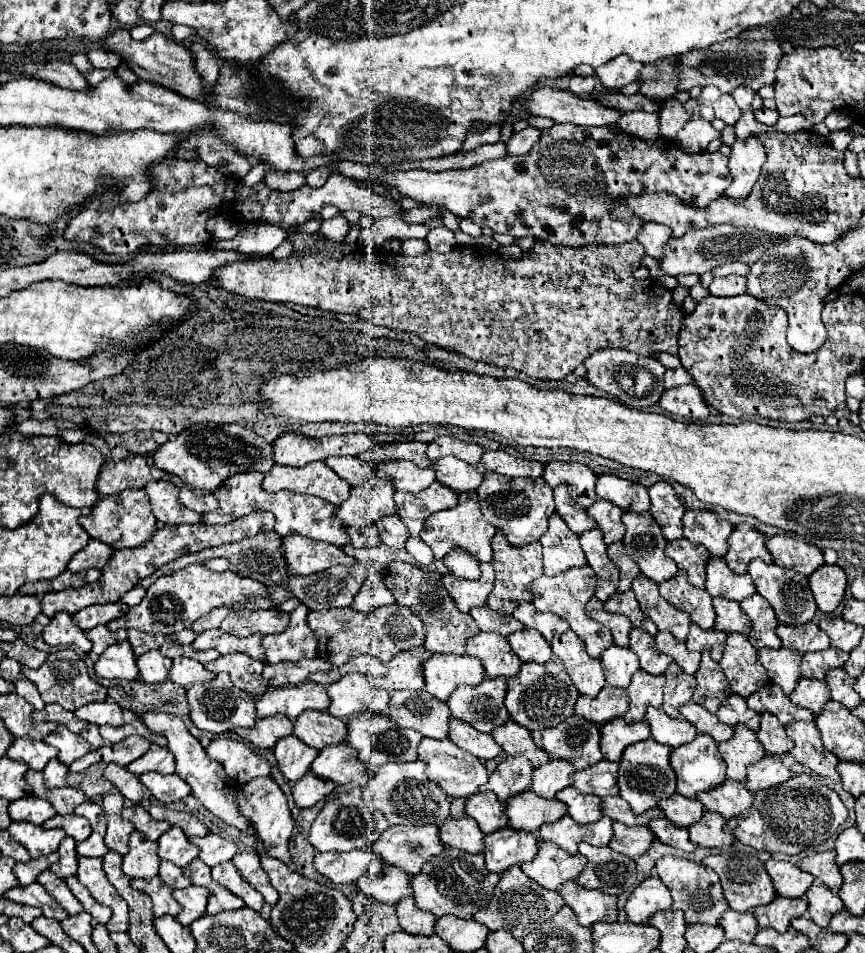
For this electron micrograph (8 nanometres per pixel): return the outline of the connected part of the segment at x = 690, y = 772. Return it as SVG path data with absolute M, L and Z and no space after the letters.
M699 733L691 743L685 743L671 751L671 767L677 773L677 793L685 797L695 797L699 791L709 791L725 781L725 761L717 751L715 739Z

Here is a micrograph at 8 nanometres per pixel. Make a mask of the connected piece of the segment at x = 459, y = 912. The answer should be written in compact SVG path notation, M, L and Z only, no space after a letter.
M445 849L443 853L431 857L417 877L411 877L411 887L415 891L417 907L429 911L435 917L455 915L455 917L473 917L481 907L489 905L493 889L501 877L485 871L483 855L471 855L461 849Z

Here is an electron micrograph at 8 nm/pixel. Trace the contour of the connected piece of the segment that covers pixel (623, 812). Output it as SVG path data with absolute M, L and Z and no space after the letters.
M615 795L615 797L605 797L605 799L603 799L603 811L605 811L603 815L611 817L613 821L621 821L621 823L625 823L625 825L629 825L629 827L631 827L631 825L647 825L651 819L655 819L655 817L661 815L659 807L653 807L653 809L649 809L649 811L637 815L637 813L631 811L629 803L627 803L625 799L621 799L619 795Z

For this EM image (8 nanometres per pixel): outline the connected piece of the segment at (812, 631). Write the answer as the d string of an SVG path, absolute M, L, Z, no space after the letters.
M813 621L805 625L777 625L777 635L783 641L783 647L797 649L797 651L823 651L831 645L827 633L819 629Z

